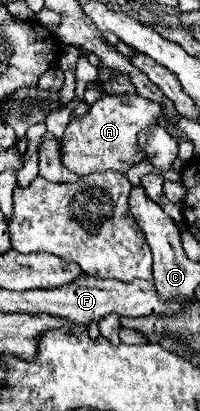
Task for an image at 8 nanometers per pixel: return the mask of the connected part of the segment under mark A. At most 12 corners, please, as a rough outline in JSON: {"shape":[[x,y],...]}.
{"shape":[[107,95],[71,121],[63,165],[79,177],[127,171],[161,105]]}

